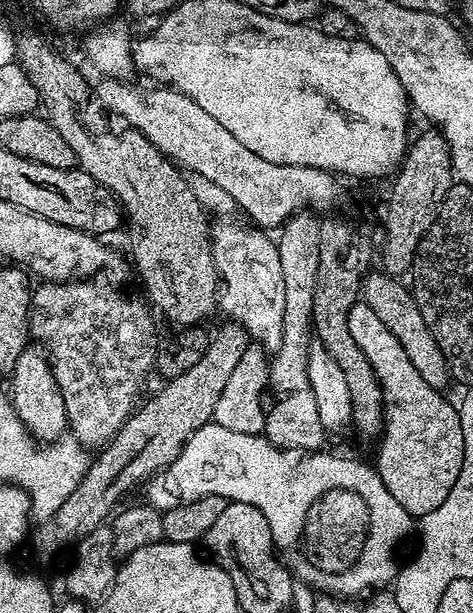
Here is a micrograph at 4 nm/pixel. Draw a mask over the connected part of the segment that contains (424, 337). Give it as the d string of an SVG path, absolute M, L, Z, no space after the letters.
M370 272L366 274L365 281L361 284L361 298L370 306L371 312L379 316L379 320L386 330L399 340L403 353L415 368L415 372L431 386L439 391L446 389L449 382L449 362L441 351L439 343L433 339L433 330L421 311L421 306L409 295L409 290L404 286L404 281L398 280L392 274L384 272Z

